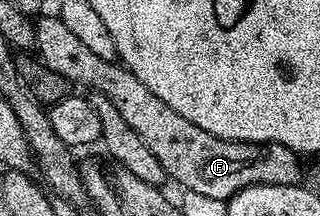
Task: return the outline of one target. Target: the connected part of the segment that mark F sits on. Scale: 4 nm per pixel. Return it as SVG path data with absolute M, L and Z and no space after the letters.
M41 16L35 22L35 54L42 64L51 68L51 72L59 72L71 84L82 82L90 86L90 91L107 96L111 104L115 104L119 116L131 124L135 131L151 148L155 160L163 164L166 175L173 178L181 188L204 196L228 200L243 188L259 184L279 184L291 186L302 181L302 159L290 146L278 142L232 142L219 136L211 136L211 132L203 132L203 128L191 124L191 120L179 116L175 108L171 108L143 80L139 80L120 61L108 62L89 51L69 29L63 24L60 16L45 18Z

